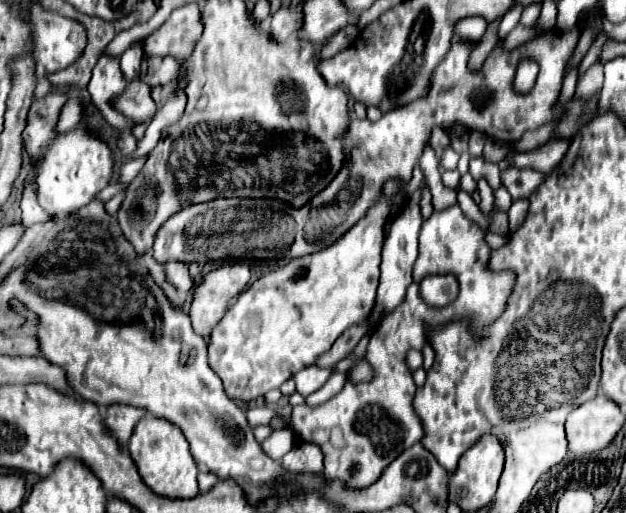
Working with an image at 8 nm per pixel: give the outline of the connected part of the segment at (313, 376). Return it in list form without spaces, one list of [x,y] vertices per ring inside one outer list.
[[[311,366],[311,368],[305,368],[301,370],[297,376],[295,376],[295,382],[297,382],[297,392],[301,396],[309,396],[313,394],[315,390],[319,390],[327,378],[329,378],[331,370],[321,370],[317,366]]]

